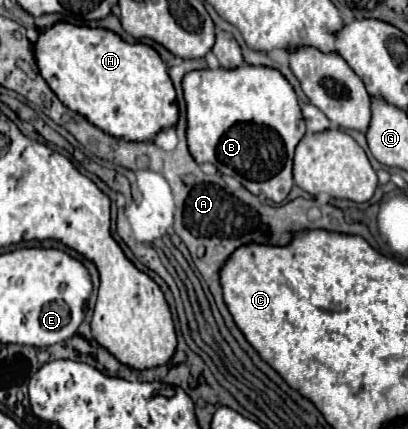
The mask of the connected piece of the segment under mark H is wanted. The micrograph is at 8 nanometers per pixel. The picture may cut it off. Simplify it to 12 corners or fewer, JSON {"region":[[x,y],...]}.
{"region":[[57,23],[35,59],[63,105],[151,141],[179,119],[161,55]]}

